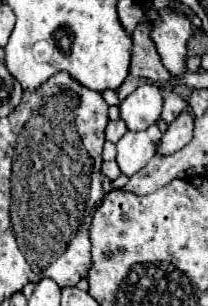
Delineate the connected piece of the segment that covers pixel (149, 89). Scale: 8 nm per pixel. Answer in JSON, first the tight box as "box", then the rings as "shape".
{"box":[120,84,162,132],"shape":[[[140,84],[126,100],[120,102],[120,120],[128,130],[138,132],[156,124],[162,110],[162,92],[156,86]]]}

